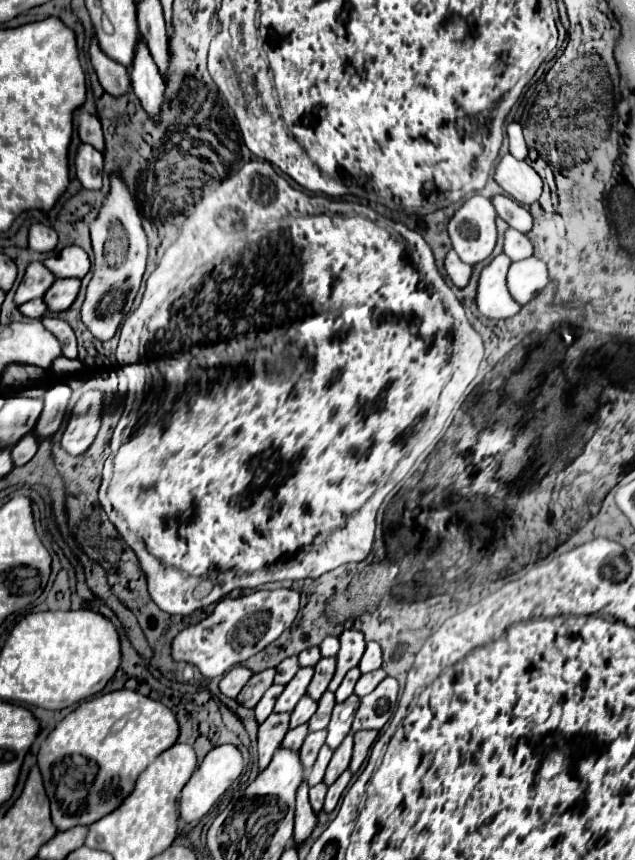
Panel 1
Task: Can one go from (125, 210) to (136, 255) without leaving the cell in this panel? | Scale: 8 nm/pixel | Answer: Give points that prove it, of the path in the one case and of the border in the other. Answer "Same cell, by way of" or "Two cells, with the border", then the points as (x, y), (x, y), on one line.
Same cell, by way of (134, 248)

